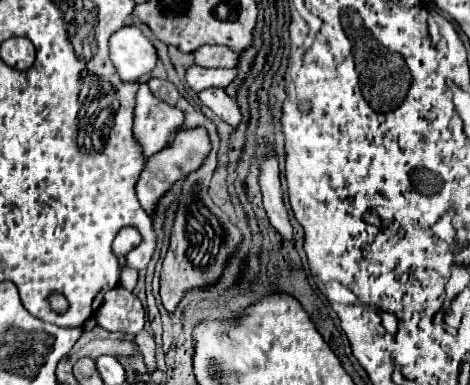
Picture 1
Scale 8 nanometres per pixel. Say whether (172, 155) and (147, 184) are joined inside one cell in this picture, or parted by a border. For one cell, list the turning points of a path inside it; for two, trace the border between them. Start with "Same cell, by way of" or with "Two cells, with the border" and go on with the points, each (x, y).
Same cell, by way of (154, 169)

